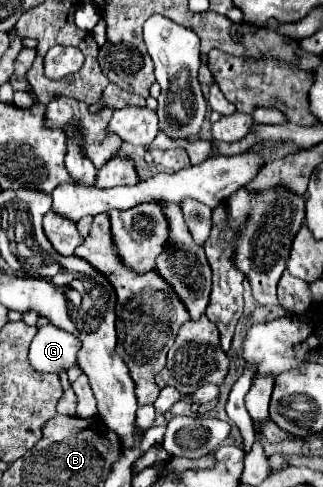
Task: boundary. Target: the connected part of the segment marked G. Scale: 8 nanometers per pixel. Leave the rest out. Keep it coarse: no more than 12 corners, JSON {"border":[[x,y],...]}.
{"border":[[51,324],[31,342],[29,364],[61,374],[77,366],[81,340]]}

